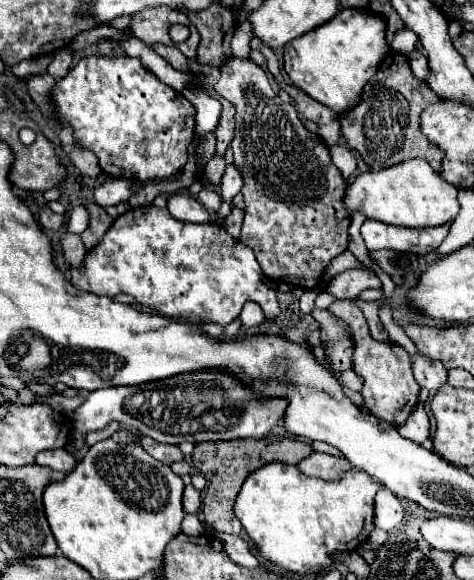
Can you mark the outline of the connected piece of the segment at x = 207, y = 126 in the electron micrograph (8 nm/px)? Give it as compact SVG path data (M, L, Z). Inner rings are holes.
M184 89L182 95L194 105L196 109L196 131L200 135L206 133L214 133L218 123L220 123L220 113L222 113L222 105L218 99L214 99L212 95L204 93L204 91L196 91L196 89Z

